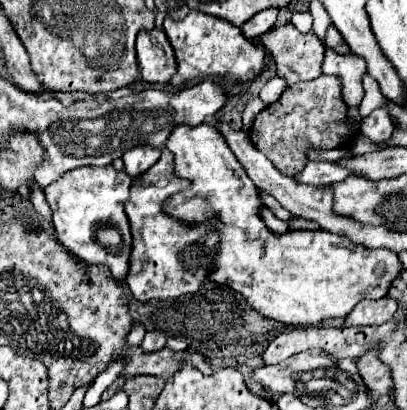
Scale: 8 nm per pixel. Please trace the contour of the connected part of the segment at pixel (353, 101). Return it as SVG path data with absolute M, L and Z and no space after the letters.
M325 50L323 60L323 74L337 76L343 84L343 100L347 106L357 106L363 100L363 86L361 80L365 76L365 60L349 53L341 55L333 50Z

